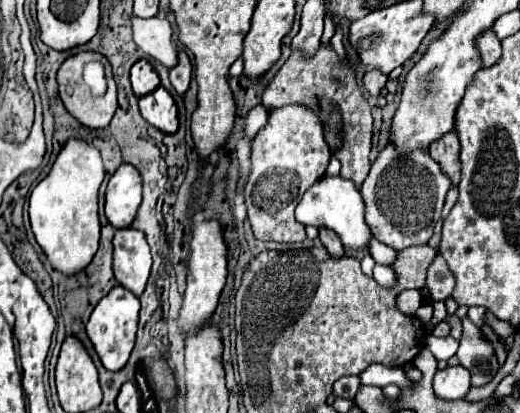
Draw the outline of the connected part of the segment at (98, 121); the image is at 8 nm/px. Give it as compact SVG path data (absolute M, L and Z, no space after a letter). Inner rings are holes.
M81 52L81 54L69 56L61 64L61 68L57 72L57 82L59 82L59 96L61 96L65 108L69 110L71 116L75 116L83 126L89 126L89 128L107 128L109 126L109 122L111 122L111 118L113 118L115 110L117 110L117 88L115 88L115 82L111 78L111 68L109 68L107 60L101 54L97 54L97 52ZM91 60L101 62L105 66L105 72L107 72L107 92L103 96L97 96L97 98L91 96L89 88L83 82L83 68Z

